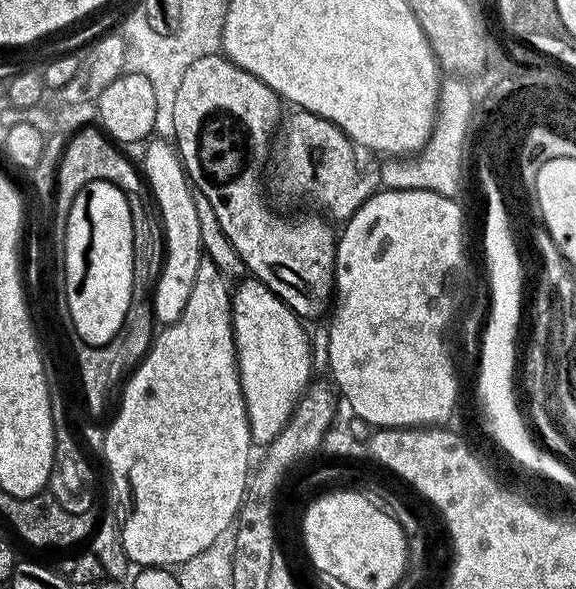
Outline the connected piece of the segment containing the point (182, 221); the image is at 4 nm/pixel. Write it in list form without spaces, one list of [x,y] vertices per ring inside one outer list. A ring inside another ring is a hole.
[[[153,139],[144,152],[142,176],[147,187],[152,187],[152,196],[156,199],[156,208],[160,211],[160,220],[164,223],[164,265],[159,265],[154,280],[154,291],[150,296],[151,311],[161,320],[161,325],[170,326],[182,314],[186,298],[194,286],[194,274],[198,266],[200,249],[200,212],[196,209],[197,197],[190,187],[188,173],[181,164],[179,155],[171,143]],[[193,196],[193,197],[192,197]],[[196,199],[196,200],[195,200]],[[160,272],[160,277],[159,276]]]

